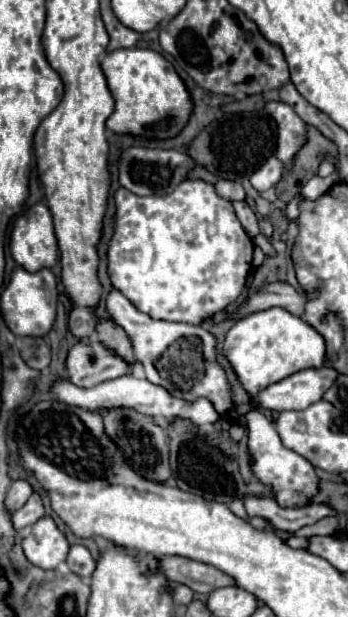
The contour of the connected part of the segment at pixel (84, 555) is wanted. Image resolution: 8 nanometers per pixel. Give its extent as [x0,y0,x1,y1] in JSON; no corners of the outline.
[66,545,96,577]

